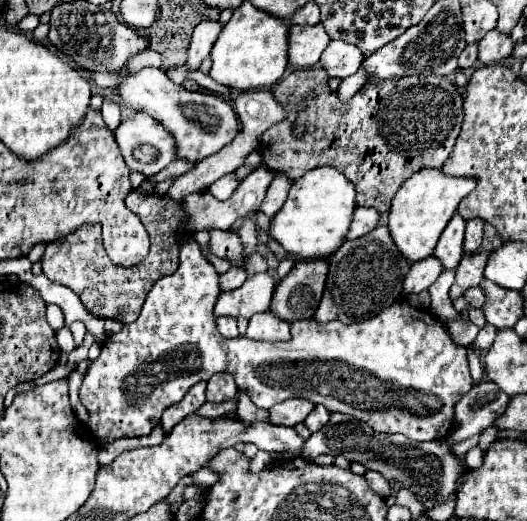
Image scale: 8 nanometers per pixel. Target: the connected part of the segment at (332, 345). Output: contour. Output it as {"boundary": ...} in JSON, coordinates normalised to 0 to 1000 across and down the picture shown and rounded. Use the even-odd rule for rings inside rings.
{"boundary":[[[357,459],[345,466],[345,478],[342,478],[342,509],[338,509],[338,520],[323,532],[311,532],[304,536],[300,543],[292,543],[288,559],[281,562],[277,570],[277,582],[269,589],[269,601],[266,608],[250,620],[250,624],[231,624],[231,635],[224,635],[220,643],[209,643],[201,651],[201,658],[194,662],[194,678],[186,681],[186,689],[171,701],[159,731],[156,731],[156,743],[152,743],[152,774],[163,781],[167,789],[167,823],[175,827],[175,835],[182,843],[194,846],[194,854],[201,850],[213,850],[228,839],[269,839],[269,835],[285,835],[285,827],[304,812],[304,800],[307,800],[307,789],[319,785],[323,777],[338,774],[353,754],[357,747],[368,739],[368,735],[380,735],[380,731],[395,731],[406,716],[436,716],[452,739],[455,750],[467,750],[467,758],[478,766],[478,774],[493,785],[512,785],[516,777],[546,766],[546,762],[573,762],[573,766],[588,766],[596,777],[619,777],[622,789],[641,789],[641,793],[657,793],[657,797],[668,797],[683,808],[694,808],[710,827],[717,831],[763,831],[770,835],[774,843],[782,846],[824,846],[824,843],[843,843],[858,820],[861,820],[861,781],[865,774],[896,747],[896,724],[892,724],[892,712],[888,712],[888,685],[884,685],[884,670],[880,666],[869,666],[858,658],[846,628],[816,601],[808,597],[797,597],[797,593],[786,593],[778,589],[770,578],[755,578],[748,585],[740,585],[736,593],[729,593],[721,605],[713,605],[710,612],[698,612],[698,616],[683,616],[683,620],[668,620],[668,624],[653,624],[649,616],[626,616],[626,620],[600,620],[596,612],[588,616],[558,616],[558,647],[550,655],[524,655],[524,658],[501,658],[501,655],[482,655],[482,651],[471,651],[471,647],[448,647],[448,651],[421,651],[410,635],[410,605],[406,605],[406,585],[410,585],[410,574],[417,566],[417,555],[414,555],[414,536],[417,528],[410,524],[410,516],[383,493],[380,486],[380,474],[368,459]]]}

